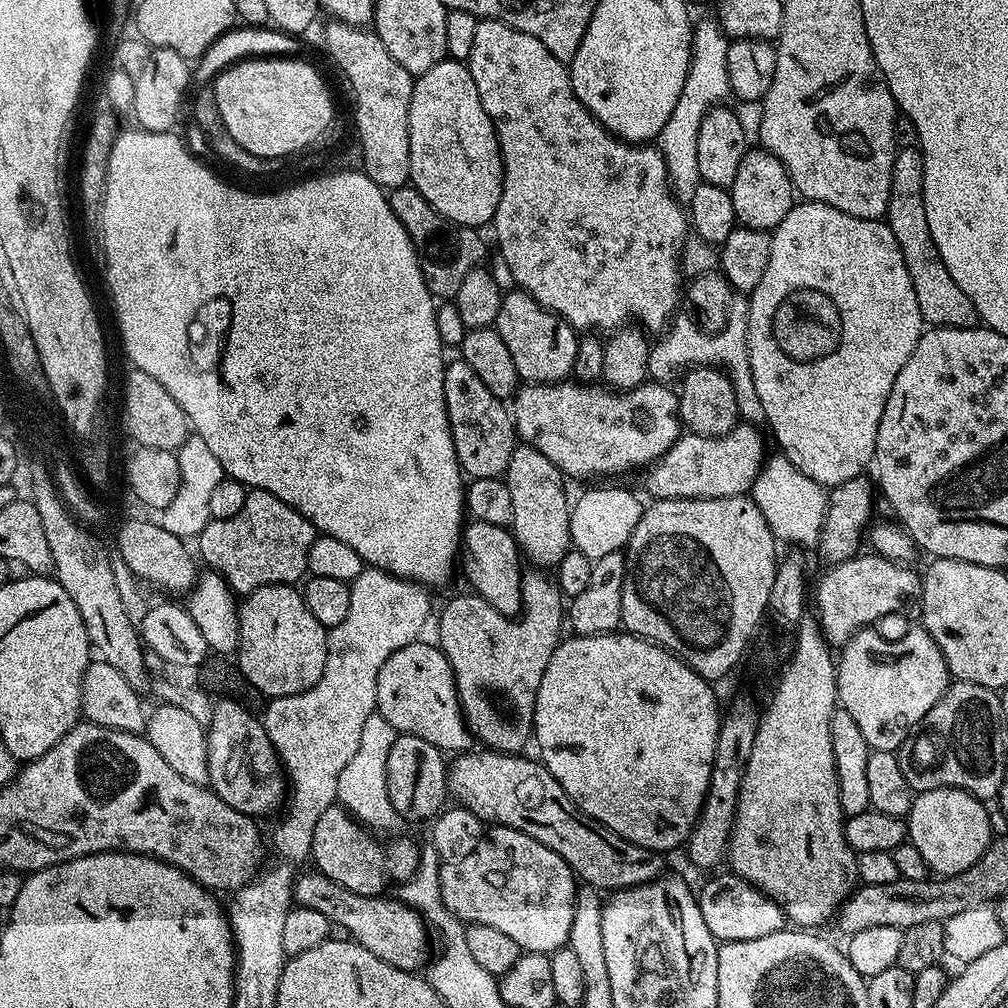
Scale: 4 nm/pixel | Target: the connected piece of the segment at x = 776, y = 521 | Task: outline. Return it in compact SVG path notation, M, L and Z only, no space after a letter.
M782 454L769 455L760 468L758 478L754 482L750 493L752 501L762 510L762 518L770 526L770 530L775 534L777 541L784 540L788 546L804 546L800 544L819 545L820 531L826 518L828 509L828 492L814 478L806 478Z

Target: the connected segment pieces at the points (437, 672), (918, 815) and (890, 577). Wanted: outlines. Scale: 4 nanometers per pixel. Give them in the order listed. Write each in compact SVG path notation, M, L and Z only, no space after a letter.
M424 643L402 646L402 650L390 654L390 658L382 662L382 670L378 670L376 712L394 726L397 734L422 738L445 754L469 751L474 737L460 709L452 667L435 643Z
M957 788L926 790L913 795L912 805L906 817L908 840L916 847L918 854L922 854L925 865L931 871L932 868L936 871L933 873L937 877L962 874L962 870L970 870L970 866L974 866L974 862L978 862L978 858L982 858L982 854L994 839L992 820L988 817L988 812L984 808L987 808L985 801L977 800L975 796Z
M857 554L840 564L825 567L816 584L814 615L820 621L820 630L829 645L842 646L855 632L879 625L883 616L920 611L921 573L899 560L887 560L885 556L875 554L864 555Z

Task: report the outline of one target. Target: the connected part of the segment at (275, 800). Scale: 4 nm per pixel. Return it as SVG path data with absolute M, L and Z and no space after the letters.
M220 698L215 701L212 710L212 723L207 725L208 738L208 784L213 792L226 802L226 806L234 806L242 814L253 818L268 816L276 807L283 805L286 800L286 777L282 771L279 758L276 757L274 746L266 734L263 723L256 720L251 711L239 704L237 700Z

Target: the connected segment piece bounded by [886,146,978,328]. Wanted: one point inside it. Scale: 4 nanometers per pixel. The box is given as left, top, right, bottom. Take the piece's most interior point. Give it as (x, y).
(940, 300)

